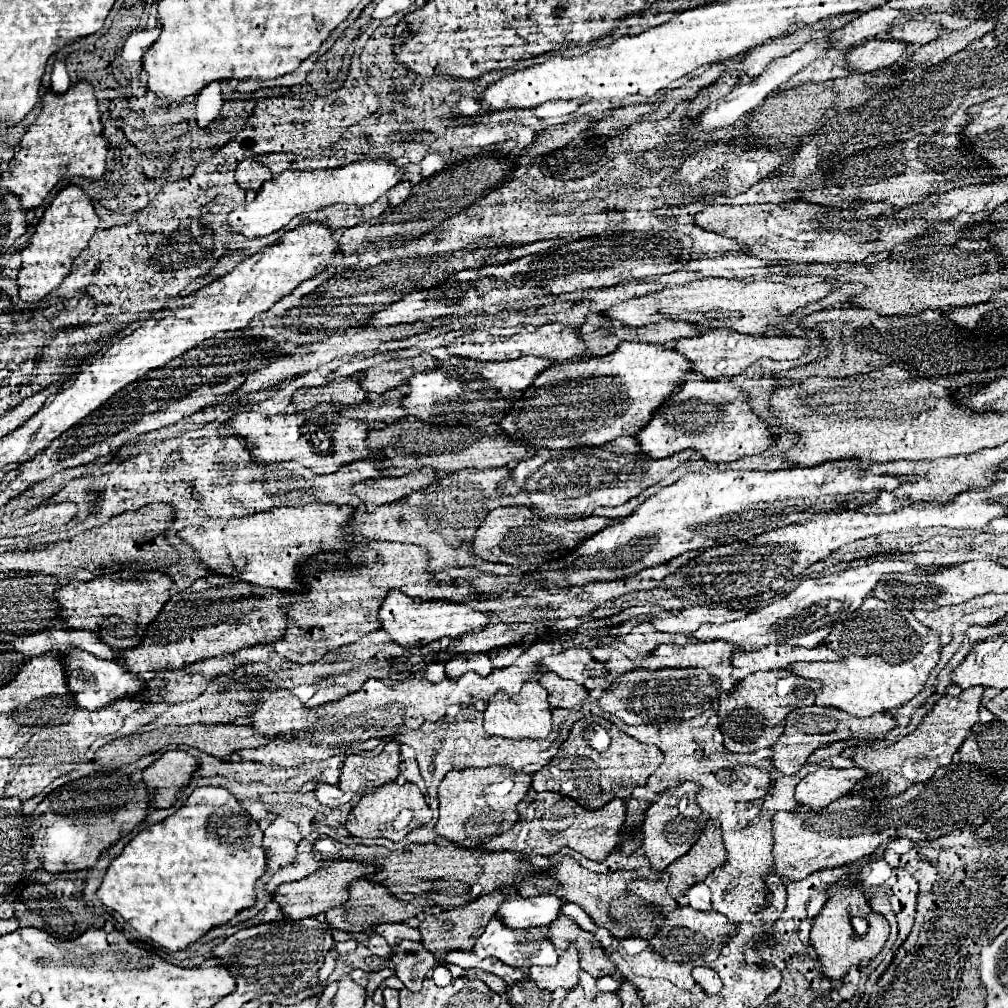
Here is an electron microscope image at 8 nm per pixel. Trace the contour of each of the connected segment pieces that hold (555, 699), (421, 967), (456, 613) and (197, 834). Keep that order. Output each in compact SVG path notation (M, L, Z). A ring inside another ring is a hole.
M545 672L539 678L539 684L549 692L549 704L553 708L579 710L587 700L589 692L573 680L565 680L553 672Z
M401 940L397 946L393 946L391 960L397 966L395 976L405 984L407 990L419 990L427 970L437 964L435 956L427 952L421 942L415 940Z
M399 590L389 592L385 598L381 610L379 610L381 626L385 632L391 634L391 638L401 644L405 650L411 650L415 646L425 646L429 642L441 640L441 638L459 638L469 632L479 632L485 628L491 620L485 612L471 610L465 604L455 604L455 602L443 602L443 600L414 600L409 598Z
M197 788L187 806L173 816L141 830L117 856L105 872L103 884L97 890L99 900L119 912L139 934L151 936L153 942L167 950L187 950L211 928L227 924L241 910L255 906L255 886L265 874L267 858L263 848L263 832L251 814L235 800L227 788Z

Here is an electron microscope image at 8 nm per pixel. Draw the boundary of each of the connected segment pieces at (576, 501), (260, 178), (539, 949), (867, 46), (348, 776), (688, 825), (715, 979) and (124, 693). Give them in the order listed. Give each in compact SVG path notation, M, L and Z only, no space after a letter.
M621 436L621 438L613 440L613 444L603 444L603 446L583 446L583 448L575 448L575 450L551 450L551 452L543 450L541 454L537 454L525 462L519 462L517 468L513 470L513 478L515 478L517 486L529 488L529 498L535 508L539 508L539 510L543 508L545 512L549 510L549 514L545 514L545 516L551 516L551 518L589 516L599 506L621 506L621 504L629 502L631 498L639 496L643 490L647 490L649 486L655 486L657 482L667 478L683 462L691 460L693 454L695 454L693 450L683 450L669 458L653 460L641 452L641 448L633 436L631 438Z
M243 160L237 170L235 170L235 180L243 190L259 190L263 186L263 182L271 180L273 172L269 172L269 168L261 166L255 160Z
M493 918L487 926L485 932L477 938L475 950L473 950L479 958L499 958L501 962L505 962L507 966L513 968L531 968L531 966L557 966L559 962L559 954L555 950L555 946L549 942L547 930L545 928L525 928L525 930L511 930L507 926L501 924L499 918Z
M869 40L849 50L851 72L873 72L881 68L891 68L897 60L907 54L909 44L901 40Z
M389 742L381 754L365 758L365 756L347 756L341 768L341 782L339 788L343 792L357 792L365 790L371 792L381 784L395 782L399 776L401 754L399 742Z
M683 782L677 788L669 788L663 794L659 794L659 800L653 802L647 810L641 830L645 834L643 850L653 870L661 872L671 862L685 856L685 852L689 852L689 848L697 842L697 836L703 832L705 822L701 820L701 808L697 804L699 790L701 786L697 782Z
M705 966L693 968L693 978L707 994L717 994L721 990L721 978L711 968L705 968Z
M69 650L65 656L69 664L69 688L77 694L75 700L79 700L79 692L107 692L111 702L117 702L123 698L135 698L147 688L143 678L117 662L101 660L79 650Z

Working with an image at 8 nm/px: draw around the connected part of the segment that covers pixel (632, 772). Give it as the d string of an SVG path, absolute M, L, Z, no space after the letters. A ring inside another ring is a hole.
M581 718L575 722L569 738L561 744L557 756L537 774L533 774L533 790L537 792L559 792L563 796L569 796L577 800L587 810L599 810L609 800L621 798L627 800L637 786L645 786L649 776L655 774L655 770L663 762L663 752L657 746L643 744L625 732L621 732L615 724L607 722L605 718ZM589 724L599 724L609 732L611 744L607 750L597 752L593 750L583 732Z

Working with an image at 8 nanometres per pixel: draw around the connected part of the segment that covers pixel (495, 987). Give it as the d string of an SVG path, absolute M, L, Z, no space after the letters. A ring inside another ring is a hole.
M467 970L467 976L469 976L469 978L479 978L479 980L483 980L483 982L485 982L493 992L497 992L497 994L503 994L503 992L507 990L505 980L493 976L493 974L487 974L487 972L483 972L483 970Z

